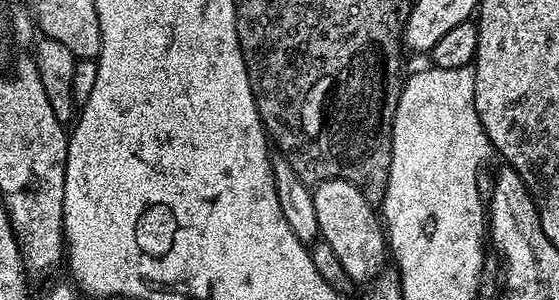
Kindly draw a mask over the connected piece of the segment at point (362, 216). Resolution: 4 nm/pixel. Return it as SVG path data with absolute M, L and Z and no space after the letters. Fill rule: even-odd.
M322 181L313 189L315 216L319 219L320 240L329 244L331 251L343 263L354 283L372 282L386 268L387 238L378 210L355 187L346 181Z

